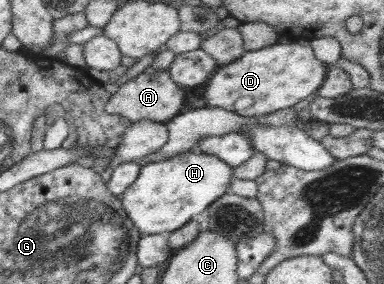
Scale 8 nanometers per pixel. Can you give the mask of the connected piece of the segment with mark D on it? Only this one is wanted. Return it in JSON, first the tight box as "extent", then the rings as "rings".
{"extent":[202,40,329,117],"rings":[[[283,40],[261,50],[246,51],[235,62],[220,67],[210,78],[202,98],[206,106],[222,107],[242,117],[260,117],[293,107],[310,94],[315,94],[329,68],[318,61],[308,42]]]}

